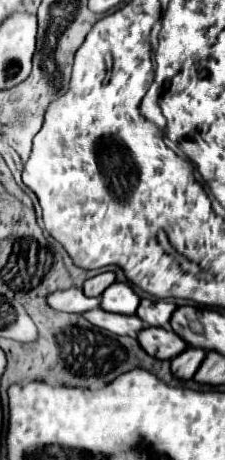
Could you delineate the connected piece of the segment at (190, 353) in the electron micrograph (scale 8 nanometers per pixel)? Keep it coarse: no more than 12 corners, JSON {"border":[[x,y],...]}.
{"border":[[190,346],[172,360],[172,374],[190,380],[206,350]]}

